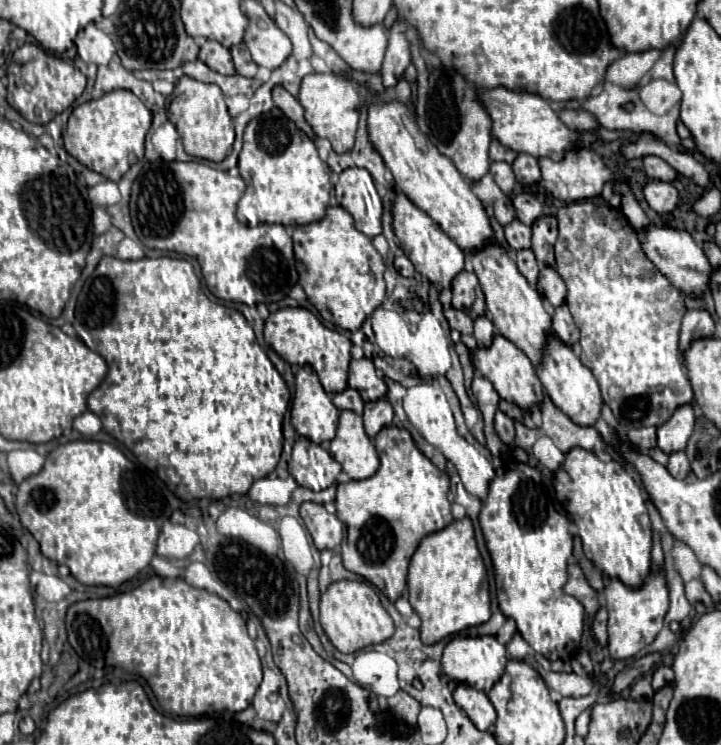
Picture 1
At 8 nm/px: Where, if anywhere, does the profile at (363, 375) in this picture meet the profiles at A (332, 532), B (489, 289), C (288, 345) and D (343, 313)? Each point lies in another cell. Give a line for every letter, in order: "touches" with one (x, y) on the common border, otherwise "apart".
A: apart
B: apart
C: touches (347, 372)
D: apart

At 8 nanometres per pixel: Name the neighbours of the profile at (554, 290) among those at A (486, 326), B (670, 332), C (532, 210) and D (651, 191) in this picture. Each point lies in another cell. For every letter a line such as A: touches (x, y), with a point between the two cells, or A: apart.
A: apart
B: touches (563, 282)
C: apart
D: apart

